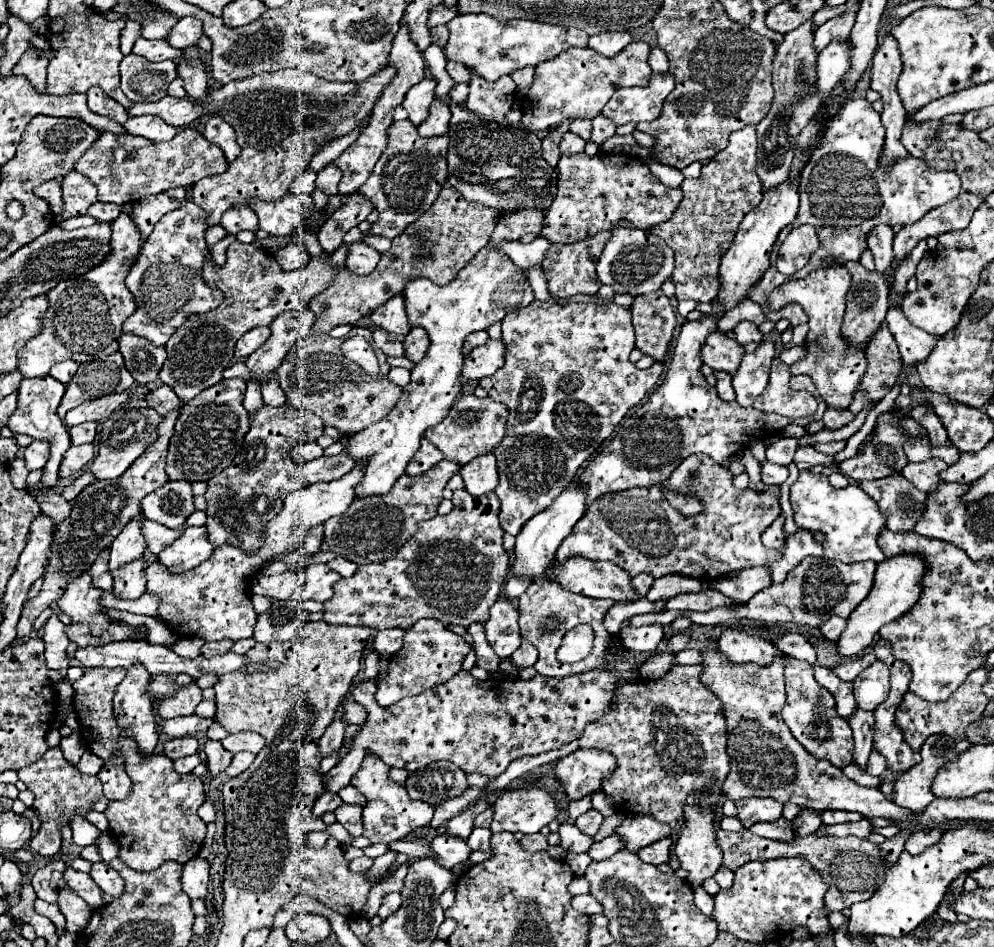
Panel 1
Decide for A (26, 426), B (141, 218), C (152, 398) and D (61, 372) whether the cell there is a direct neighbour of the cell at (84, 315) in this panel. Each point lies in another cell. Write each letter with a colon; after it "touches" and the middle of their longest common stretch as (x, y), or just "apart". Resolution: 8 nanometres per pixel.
A: touches (36, 376)
B: touches (135, 226)
C: apart
D: touches (64, 360)

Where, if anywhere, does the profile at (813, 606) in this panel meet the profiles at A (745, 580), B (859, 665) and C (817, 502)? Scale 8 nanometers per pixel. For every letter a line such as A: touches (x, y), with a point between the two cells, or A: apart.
A: touches (754, 595)
B: apart
C: touches (849, 563)

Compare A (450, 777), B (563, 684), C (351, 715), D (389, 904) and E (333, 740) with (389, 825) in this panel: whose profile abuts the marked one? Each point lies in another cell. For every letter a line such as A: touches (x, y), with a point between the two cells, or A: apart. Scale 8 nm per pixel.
A: touches (416, 799)
B: touches (382, 759)
C: apart
D: apart
E: apart

